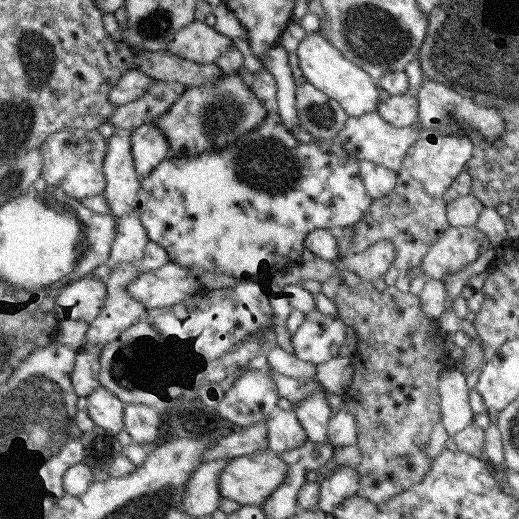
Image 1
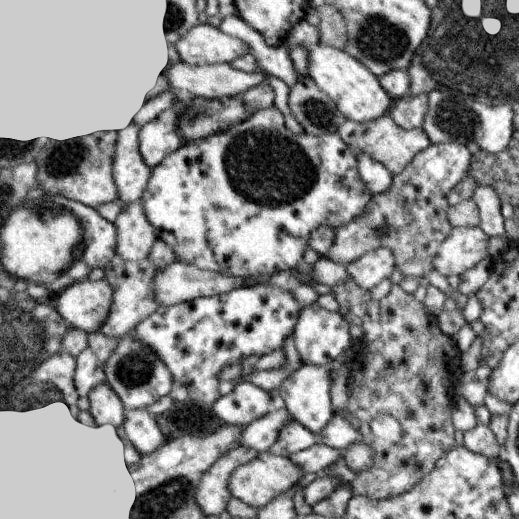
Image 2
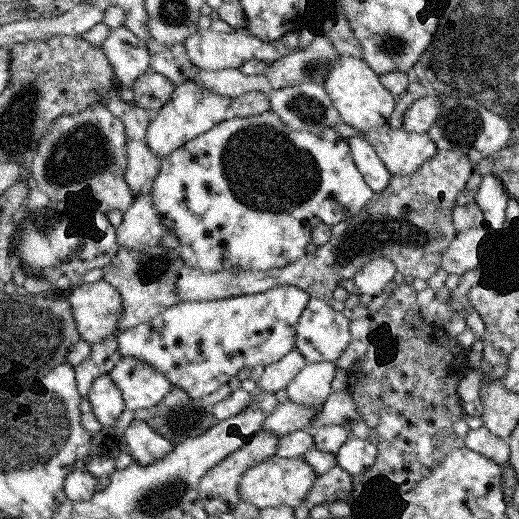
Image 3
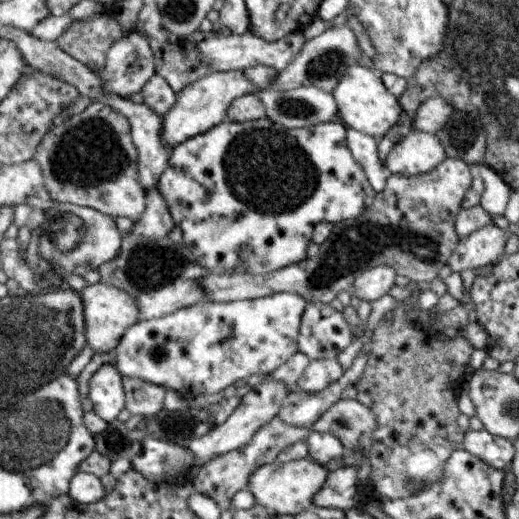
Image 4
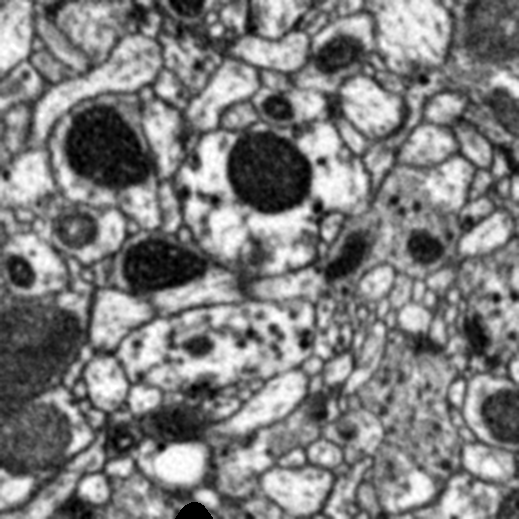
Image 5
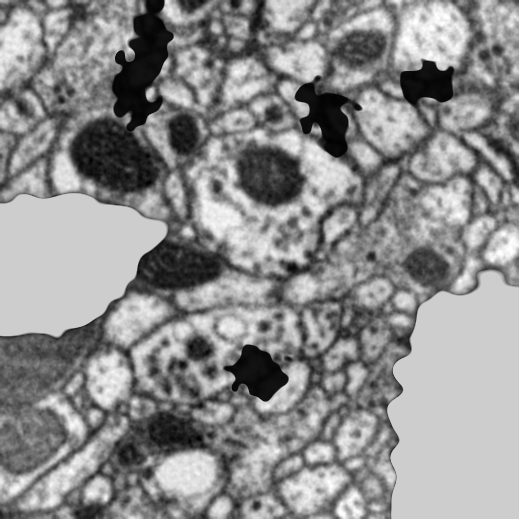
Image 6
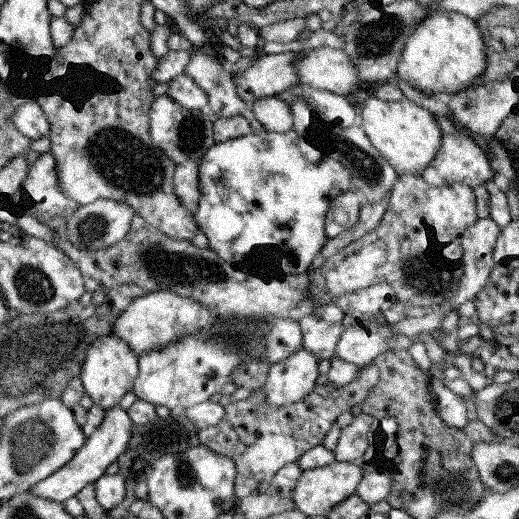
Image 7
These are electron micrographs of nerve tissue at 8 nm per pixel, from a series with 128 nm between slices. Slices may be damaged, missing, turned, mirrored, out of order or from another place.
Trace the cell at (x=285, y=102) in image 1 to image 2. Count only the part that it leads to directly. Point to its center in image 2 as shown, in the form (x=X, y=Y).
(x=275, y=61)

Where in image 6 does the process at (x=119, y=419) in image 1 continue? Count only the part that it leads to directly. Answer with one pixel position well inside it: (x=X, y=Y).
(x=109, y=376)

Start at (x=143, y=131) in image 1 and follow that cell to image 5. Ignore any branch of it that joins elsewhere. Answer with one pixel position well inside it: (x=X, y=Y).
(x=235, y=81)

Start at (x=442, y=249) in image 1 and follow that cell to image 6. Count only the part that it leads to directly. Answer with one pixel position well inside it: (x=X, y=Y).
(x=503, y=248)

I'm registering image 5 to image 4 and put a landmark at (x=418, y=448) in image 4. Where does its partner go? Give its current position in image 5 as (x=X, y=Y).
(x=416, y=456)

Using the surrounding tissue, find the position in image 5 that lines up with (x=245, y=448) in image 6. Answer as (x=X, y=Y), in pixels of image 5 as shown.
(x=246, y=444)

